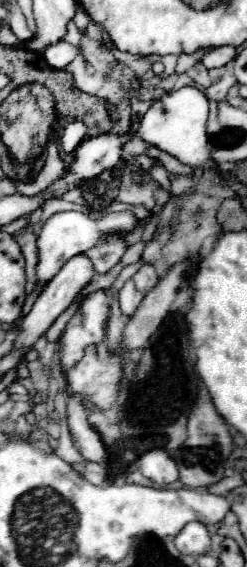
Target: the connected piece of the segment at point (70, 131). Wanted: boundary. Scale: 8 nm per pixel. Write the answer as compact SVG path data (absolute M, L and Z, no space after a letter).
M71 122L63 130L63 136L61 136L61 148L63 148L63 152L73 154L75 146L79 146L79 142L85 138L85 134L87 134L87 126L83 122Z

